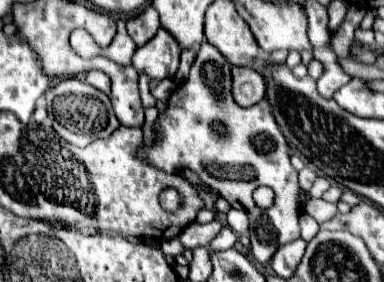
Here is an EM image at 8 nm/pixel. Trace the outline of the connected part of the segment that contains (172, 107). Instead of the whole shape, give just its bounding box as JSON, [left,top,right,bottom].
[135,42,301,266]

